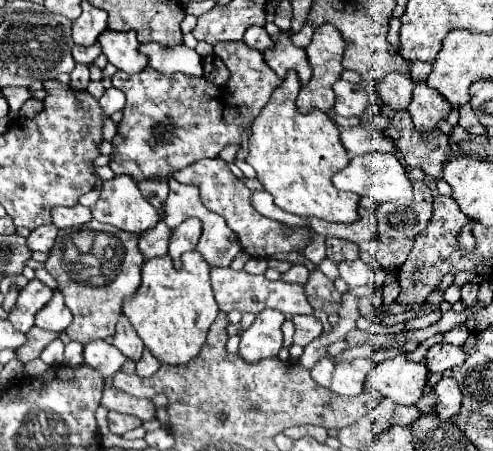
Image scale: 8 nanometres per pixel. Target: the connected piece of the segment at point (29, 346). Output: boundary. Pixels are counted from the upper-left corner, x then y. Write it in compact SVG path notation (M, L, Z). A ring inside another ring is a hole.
M34 326L32 330L28 330L26 338L28 338L26 344L16 350L16 358L18 358L22 364L26 364L26 362L38 358L40 352L42 352L54 338L58 338L58 334L56 334L56 332L46 332L46 330L40 330L40 328Z

